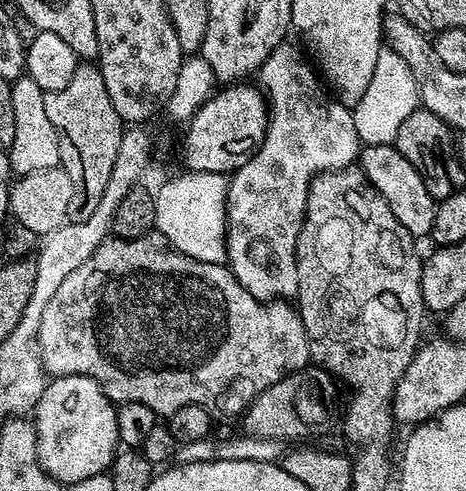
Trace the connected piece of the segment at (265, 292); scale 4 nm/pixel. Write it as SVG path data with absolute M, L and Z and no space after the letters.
M289 41L280 43L261 65L259 78L261 78L262 84L260 83L260 86L263 88L263 94L269 104L269 124L265 130L265 136L261 142L260 149L239 170L232 172L231 178L228 180L229 189L225 203L225 249L228 255L227 266L233 272L233 276L239 281L239 285L243 285L243 289L247 289L247 293L251 293L251 297L262 301L289 301L296 296L297 290L299 289L297 242L299 241L301 226L305 220L305 206L307 205L307 193L309 192L311 181L315 176L321 174L322 171L332 171L338 167L354 166L358 162L363 146L359 133L355 129L352 110L330 94L326 84L319 78L314 64L307 58L306 52L300 46L298 46L299 48L292 47L291 43Z

